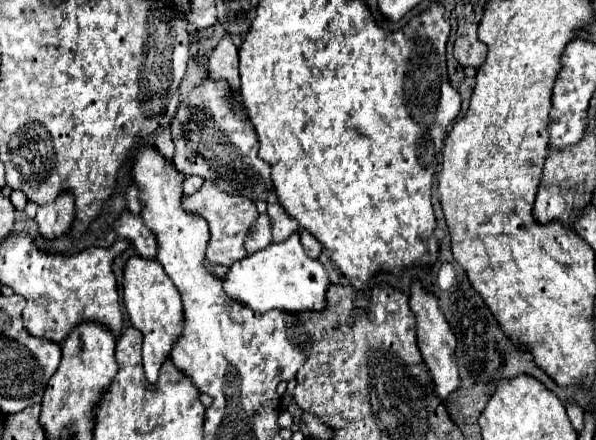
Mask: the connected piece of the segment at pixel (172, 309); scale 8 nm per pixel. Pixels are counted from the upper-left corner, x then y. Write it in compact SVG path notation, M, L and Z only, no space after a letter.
M133 255L123 271L123 303L133 327L143 333L143 367L147 381L157 381L161 363L169 357L171 345L181 333L183 309L179 291L165 273L165 269L155 259L145 259Z

